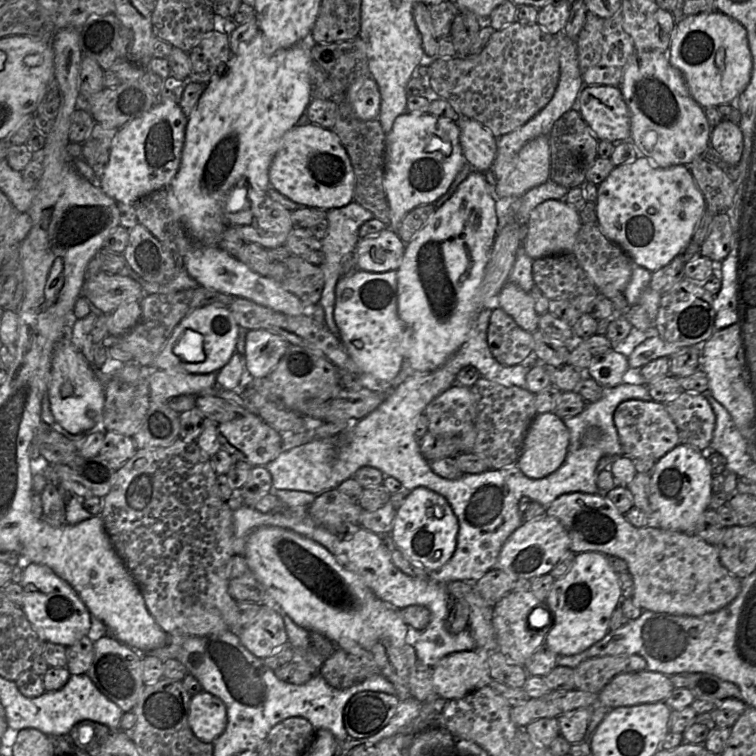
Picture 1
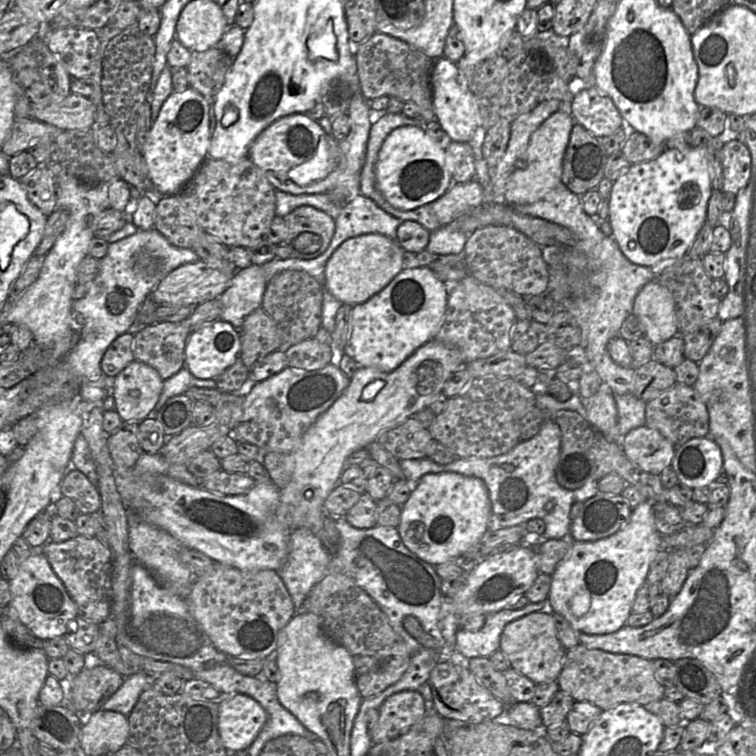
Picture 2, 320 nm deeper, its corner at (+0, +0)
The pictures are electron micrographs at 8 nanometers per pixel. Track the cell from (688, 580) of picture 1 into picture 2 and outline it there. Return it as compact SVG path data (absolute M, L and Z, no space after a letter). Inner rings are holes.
M598 493L583 502L578 515L571 520L570 536L573 541L596 541L609 537L627 525L632 509L621 495Z

